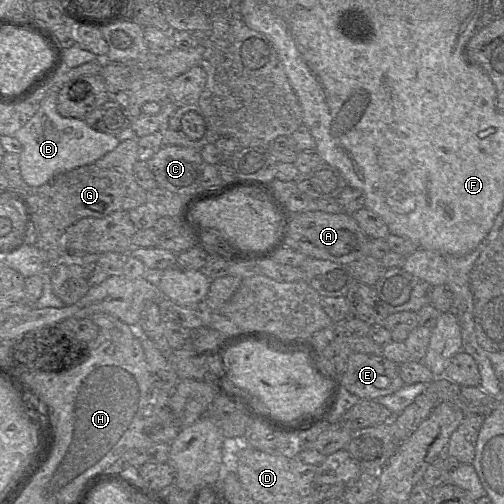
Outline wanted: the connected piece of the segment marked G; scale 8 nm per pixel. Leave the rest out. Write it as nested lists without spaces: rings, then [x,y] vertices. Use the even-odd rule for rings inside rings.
[[[137,139],[120,141],[117,147],[96,162],[55,176],[39,187],[21,188],[29,202],[32,226],[38,231],[65,231],[86,217],[105,217],[117,211],[130,211],[146,203],[146,191],[136,182]]]

